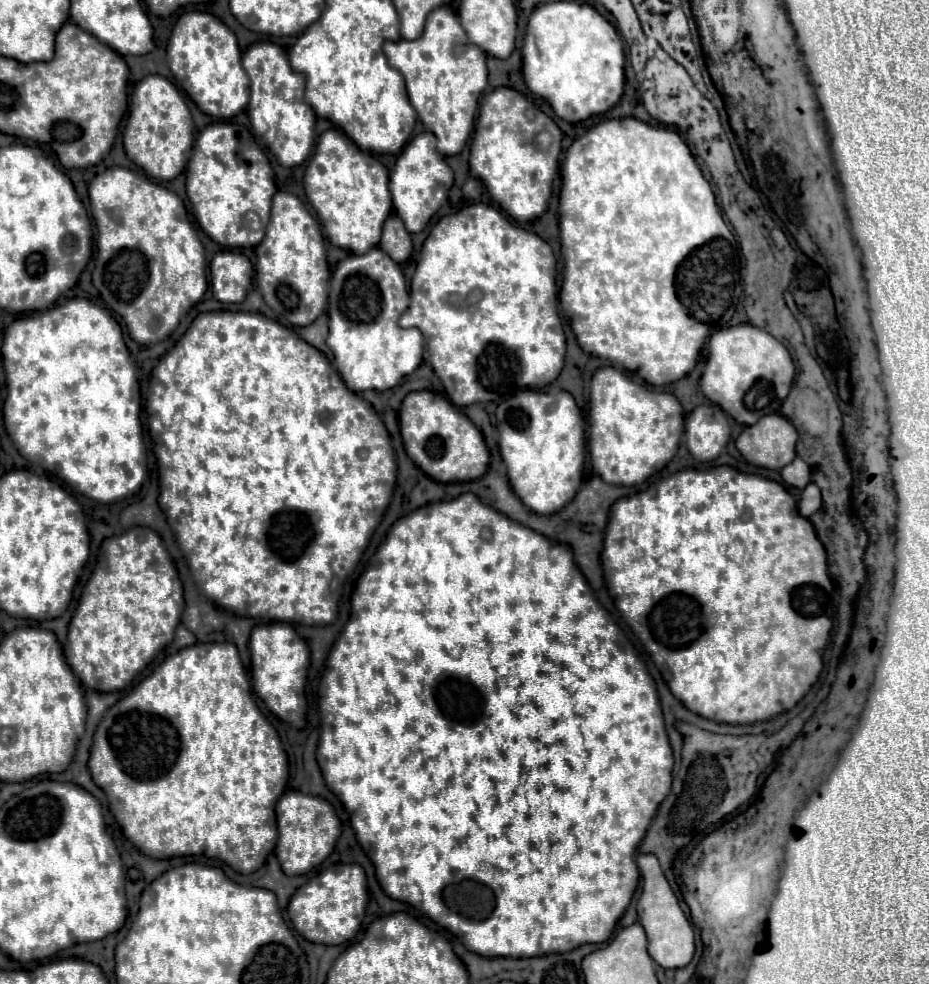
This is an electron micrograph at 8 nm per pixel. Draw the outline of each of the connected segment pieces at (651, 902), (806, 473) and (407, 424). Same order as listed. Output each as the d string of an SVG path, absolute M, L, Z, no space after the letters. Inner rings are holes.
M640 854L636 858L640 874L642 874L642 894L638 898L638 916L640 916L640 924L646 930L648 936L648 952L650 956L662 966L662 968L684 968L690 964L696 944L694 944L694 930L690 920L686 918L686 914L682 912L676 894L672 892L660 864L658 858L654 858L654 854Z
M794 458L794 462L784 466L780 474L782 474L782 478L788 486L794 486L794 488L802 490L810 484L810 468L802 458Z
M410 392L400 406L400 434L406 454L436 482L472 482L488 470L490 454L482 432L440 394Z

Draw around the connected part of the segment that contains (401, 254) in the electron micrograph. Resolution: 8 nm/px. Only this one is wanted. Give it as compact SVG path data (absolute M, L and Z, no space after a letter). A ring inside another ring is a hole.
M390 216L384 224L384 232L382 232L382 240L380 240L380 248L390 254L390 258L394 258L394 262L402 264L410 258L412 254L412 238L406 232L402 220L398 216Z

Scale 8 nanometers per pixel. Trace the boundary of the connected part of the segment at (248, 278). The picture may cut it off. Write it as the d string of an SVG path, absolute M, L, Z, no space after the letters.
M218 252L210 264L212 292L220 302L244 302L252 284L252 262L238 252Z

